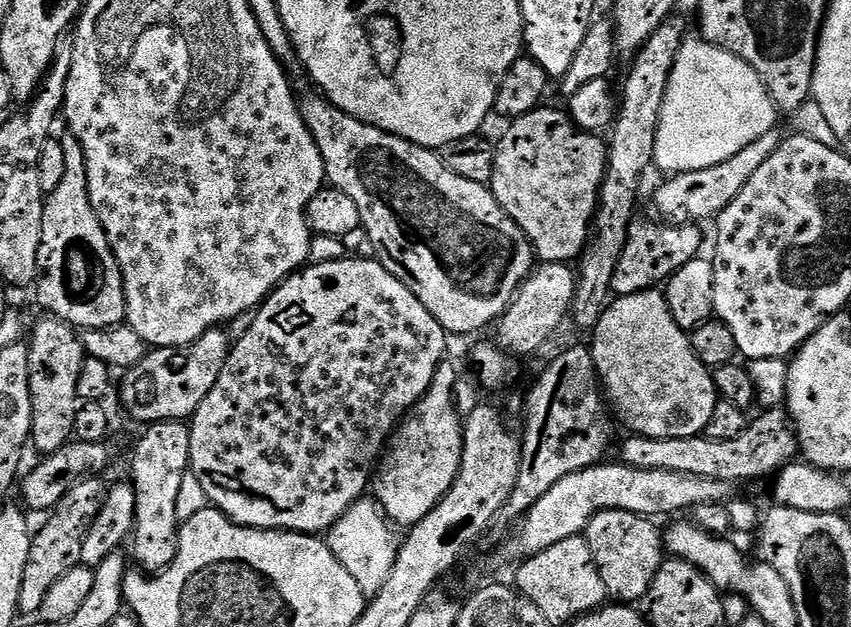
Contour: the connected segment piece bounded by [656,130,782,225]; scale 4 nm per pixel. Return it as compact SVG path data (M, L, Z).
M776 130L767 132L758 142L752 142L746 150L718 166L710 166L706 170L678 172L665 179L668 181L656 192L656 208L664 215L661 217L669 224L699 225L700 220L715 221L720 212L726 210L726 206L730 206L730 202L734 202L738 194L742 194L746 182L754 178L754 170L758 170L758 166L762 166L762 162L766 162L766 158L770 158L774 150L778 150L782 139L781 133L778 133Z

